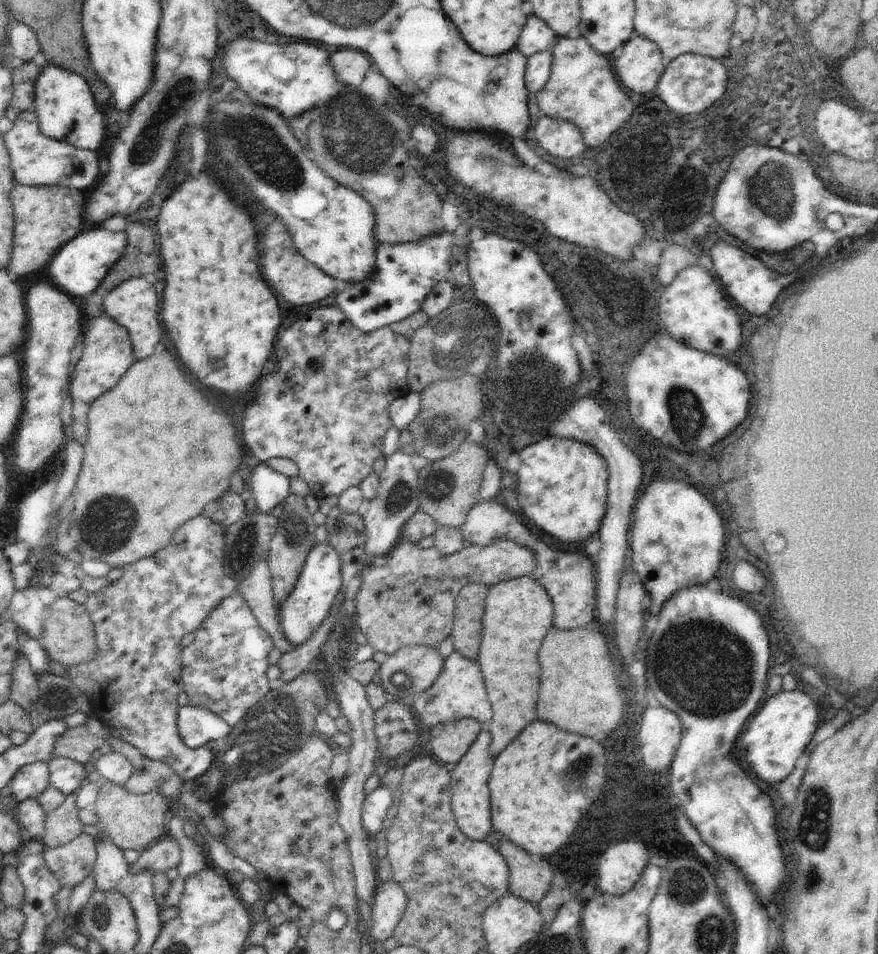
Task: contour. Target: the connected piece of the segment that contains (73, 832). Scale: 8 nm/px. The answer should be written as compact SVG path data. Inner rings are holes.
M82 788L67 796L67 800L54 812L45 816L43 844L46 849L59 848L69 844L82 833L83 825L76 808L77 794Z

